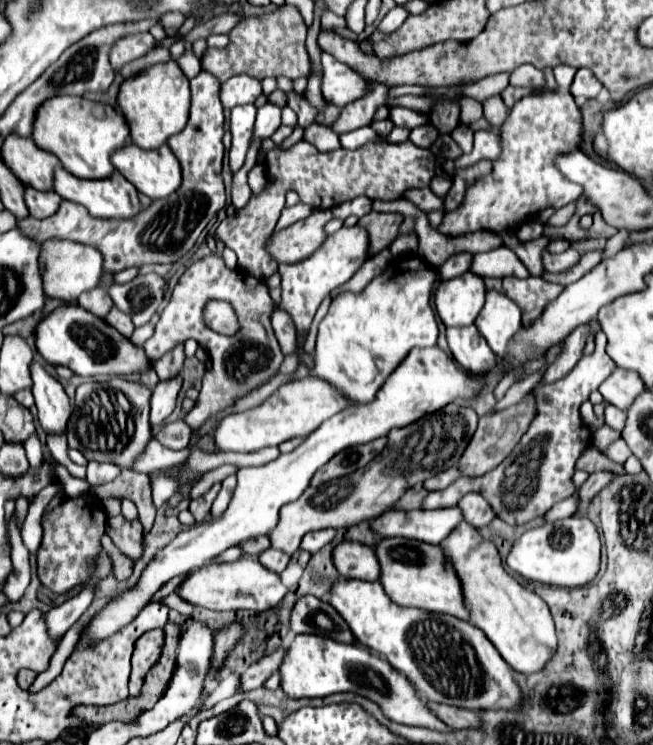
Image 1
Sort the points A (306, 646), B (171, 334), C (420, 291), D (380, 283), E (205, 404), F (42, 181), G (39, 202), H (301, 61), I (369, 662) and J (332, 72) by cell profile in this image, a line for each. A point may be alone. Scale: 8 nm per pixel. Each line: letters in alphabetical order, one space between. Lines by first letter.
A I
B E
C D
F
G
H
J

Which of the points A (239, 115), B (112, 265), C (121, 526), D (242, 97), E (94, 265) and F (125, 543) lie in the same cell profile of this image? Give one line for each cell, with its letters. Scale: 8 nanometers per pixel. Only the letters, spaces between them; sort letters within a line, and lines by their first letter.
A
B
C F
D
E

